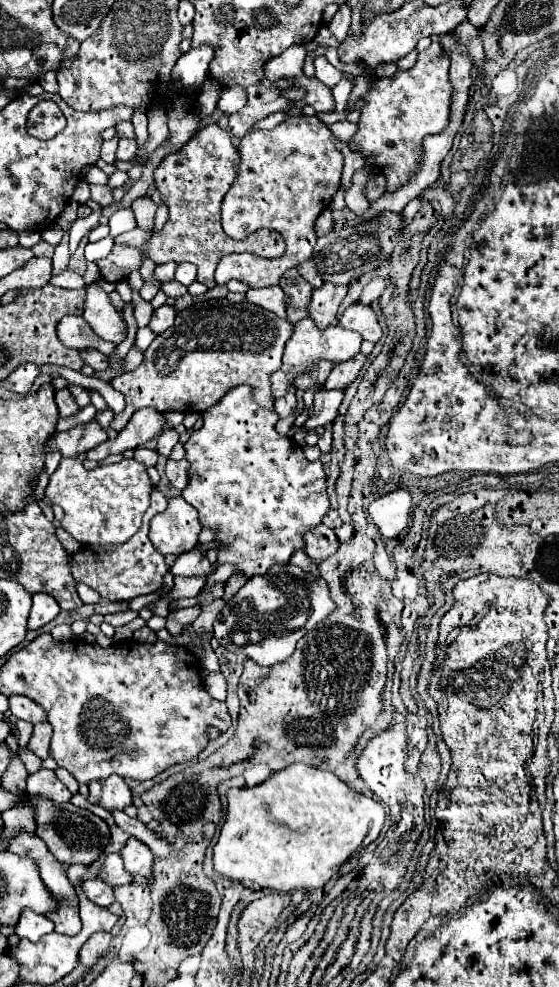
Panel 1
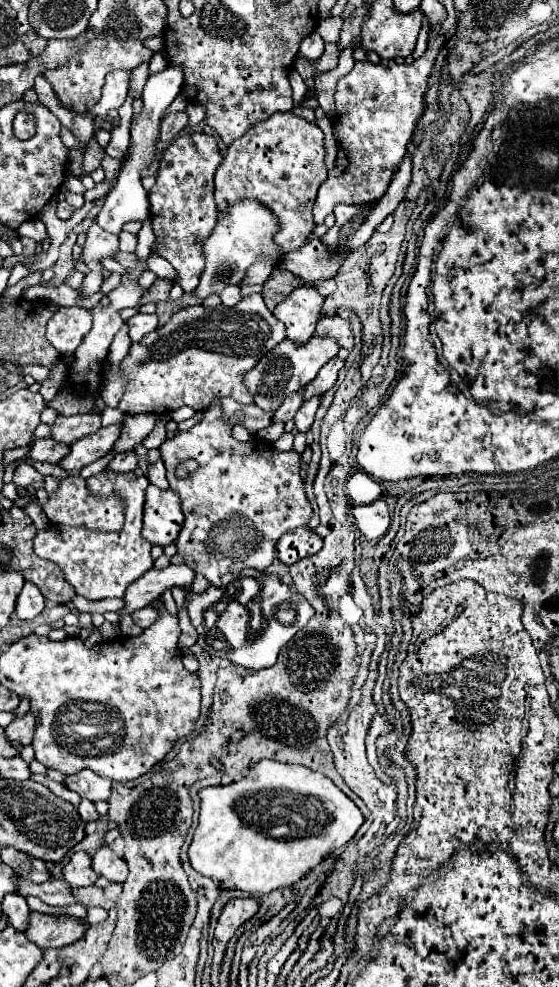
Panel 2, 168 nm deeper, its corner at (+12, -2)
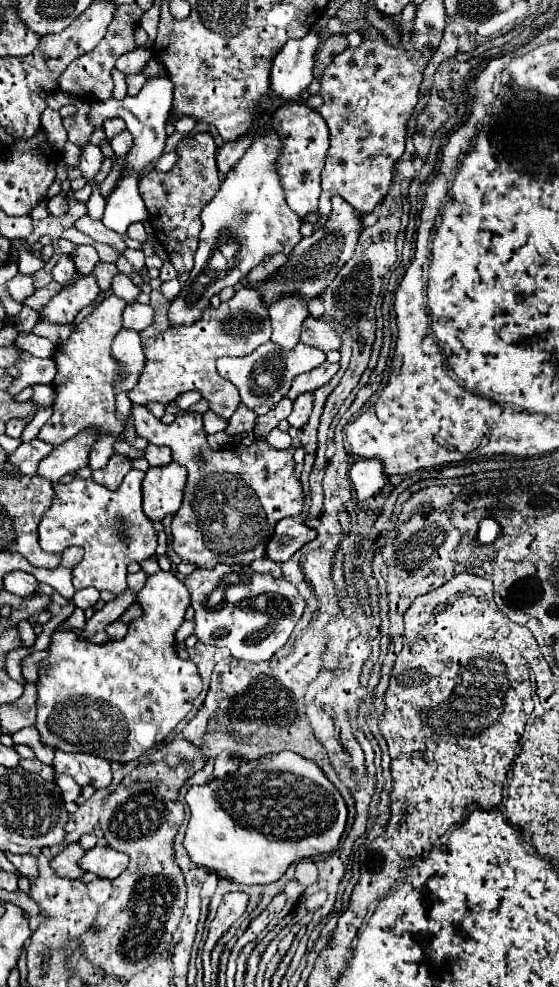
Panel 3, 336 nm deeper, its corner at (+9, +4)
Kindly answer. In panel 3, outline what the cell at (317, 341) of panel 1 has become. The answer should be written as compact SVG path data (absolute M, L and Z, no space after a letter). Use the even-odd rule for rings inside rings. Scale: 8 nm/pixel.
M276 343L260 345L252 355L246 357L222 357L218 359L218 373L232 381L242 397L242 403L256 411L258 415L268 413L274 409L290 391L292 381L306 371L312 371L314 367L322 365L326 361L326 353L318 351L316 347L310 347L306 343L298 343L290 351L282 351L282 347L276 347Z

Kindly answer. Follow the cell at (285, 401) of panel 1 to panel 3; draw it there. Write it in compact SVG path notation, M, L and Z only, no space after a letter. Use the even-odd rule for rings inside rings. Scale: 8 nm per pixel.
M240 405L234 415L228 419L228 435L240 435L240 433L252 433L254 431L254 423L256 423L258 415L254 415L254 411L250 411L246 405Z

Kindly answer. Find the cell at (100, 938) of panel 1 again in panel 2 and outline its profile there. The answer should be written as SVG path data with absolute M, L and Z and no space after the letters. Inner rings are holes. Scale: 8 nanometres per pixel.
M31 911L29 925L25 929L25 937L33 941L37 947L65 947L69 943L75 943L79 937L83 937L83 929L87 925L73 915L41 915Z

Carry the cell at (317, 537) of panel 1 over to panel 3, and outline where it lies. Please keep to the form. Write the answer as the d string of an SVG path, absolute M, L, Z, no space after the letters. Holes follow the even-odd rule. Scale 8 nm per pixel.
M292 517L282 519L274 529L274 535L266 547L266 555L268 555L268 559L272 559L276 563L284 563L306 543L314 541L316 535L318 533L314 529L310 529L304 521L298 521Z

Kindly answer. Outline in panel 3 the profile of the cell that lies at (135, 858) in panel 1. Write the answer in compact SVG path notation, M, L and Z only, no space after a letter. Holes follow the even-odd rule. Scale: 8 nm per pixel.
M92 847L86 851L86 855L80 859L80 867L84 871L90 871L102 879L116 879L126 871L128 867L128 855L118 853L116 849L110 847Z

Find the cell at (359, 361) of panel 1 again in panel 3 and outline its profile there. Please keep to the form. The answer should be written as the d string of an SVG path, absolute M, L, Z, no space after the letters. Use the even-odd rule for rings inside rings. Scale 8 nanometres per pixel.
M322 363L322 367L316 367L314 371L298 375L294 379L290 391L288 391L288 399L294 401L302 393L310 393L310 391L320 389L322 385L326 385L338 373L338 369L340 369L338 363Z

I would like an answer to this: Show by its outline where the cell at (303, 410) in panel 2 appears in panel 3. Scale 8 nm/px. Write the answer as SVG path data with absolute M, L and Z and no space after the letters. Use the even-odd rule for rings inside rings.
M304 393L300 395L296 401L294 401L294 409L288 417L288 423L296 429L302 429L312 413L312 407L314 407L314 393Z

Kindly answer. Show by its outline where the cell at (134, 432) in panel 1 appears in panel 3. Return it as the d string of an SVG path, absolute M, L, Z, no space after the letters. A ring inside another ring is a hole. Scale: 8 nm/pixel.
M82 431L82 435L68 439L62 447L56 447L52 455L42 459L38 465L38 475L48 481L58 481L62 475L86 467L94 443L94 431Z

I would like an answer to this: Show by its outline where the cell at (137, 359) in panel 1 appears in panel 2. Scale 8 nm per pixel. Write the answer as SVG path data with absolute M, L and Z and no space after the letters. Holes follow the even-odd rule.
M137 313L135 317L127 319L125 325L129 327L129 337L131 337L131 341L135 343L135 341L139 341L143 335L147 335L147 333L151 333L151 331L157 329L157 315L155 315L155 313L153 313L153 315Z

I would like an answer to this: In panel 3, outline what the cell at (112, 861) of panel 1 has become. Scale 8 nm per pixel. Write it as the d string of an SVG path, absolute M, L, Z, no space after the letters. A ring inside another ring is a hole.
M70 843L58 857L54 857L50 861L52 869L60 875L60 877L68 877L68 879L80 879L84 875L84 871L78 867L78 861L82 859L86 851L80 847L80 843Z

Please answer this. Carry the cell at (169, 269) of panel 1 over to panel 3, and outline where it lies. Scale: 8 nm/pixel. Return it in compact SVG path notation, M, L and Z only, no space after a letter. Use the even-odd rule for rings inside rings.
M84 215L82 219L76 221L76 229L82 231L82 233L86 233L86 235L90 235L90 237L92 237L94 241L98 241L98 243L110 245L110 247L116 249L120 255L124 255L124 251L126 251L124 239L122 239L116 231L110 231L108 227L104 227L102 221L94 221L94 219L90 219L88 215Z

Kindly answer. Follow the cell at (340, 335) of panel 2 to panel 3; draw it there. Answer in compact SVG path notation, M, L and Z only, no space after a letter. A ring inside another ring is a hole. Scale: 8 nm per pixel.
M308 317L304 323L304 331L300 335L302 343L310 343L322 351L330 351L330 349L340 349L342 347L342 339L336 333L334 327L330 327L330 323L326 323L324 319L318 317Z

